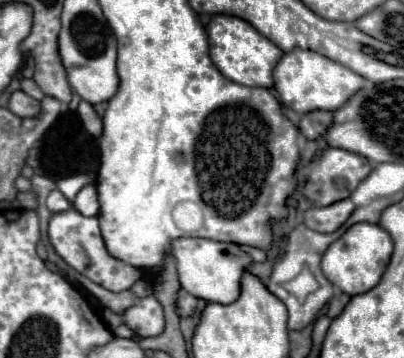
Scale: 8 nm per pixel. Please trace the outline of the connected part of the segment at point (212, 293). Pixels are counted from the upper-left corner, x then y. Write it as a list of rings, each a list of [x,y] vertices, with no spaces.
[[[181,237],[173,241],[173,257],[177,259],[177,273],[181,289],[191,293],[197,299],[205,299],[209,303],[229,305],[241,293],[241,277],[253,265],[249,253],[245,253],[235,243],[219,243],[211,239],[191,239]]]

